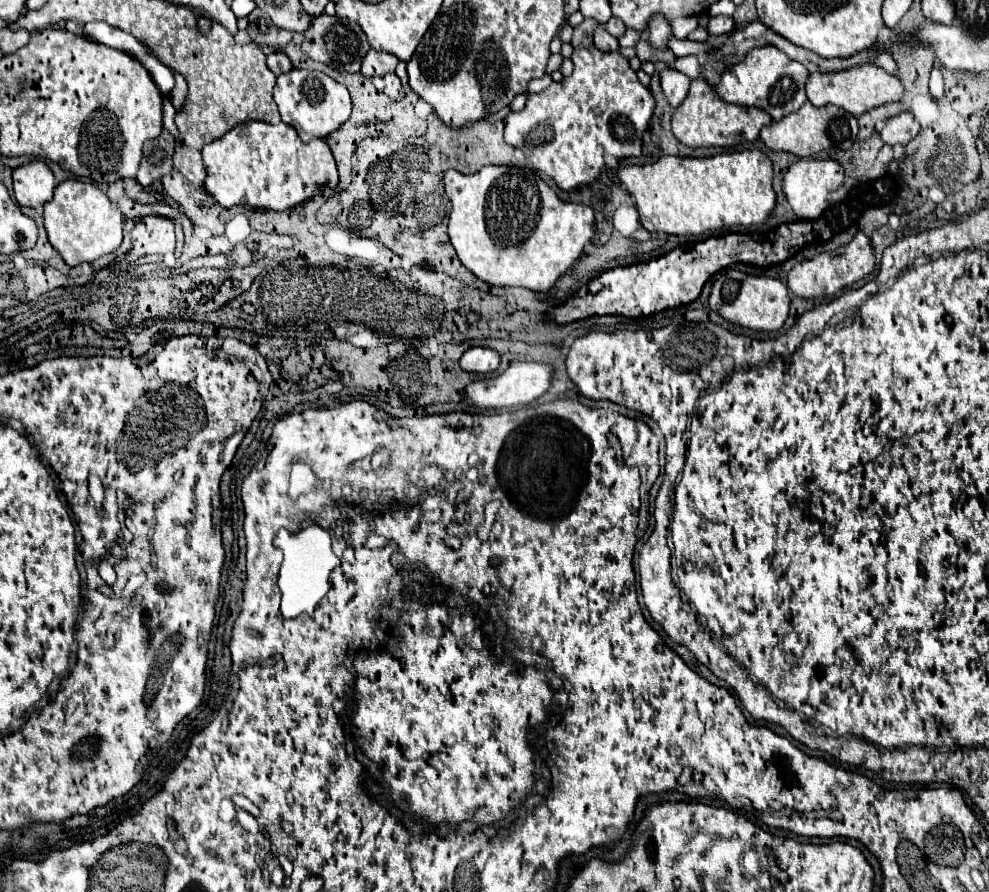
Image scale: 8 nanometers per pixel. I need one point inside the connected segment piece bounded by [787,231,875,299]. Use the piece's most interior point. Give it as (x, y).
(823, 275)

